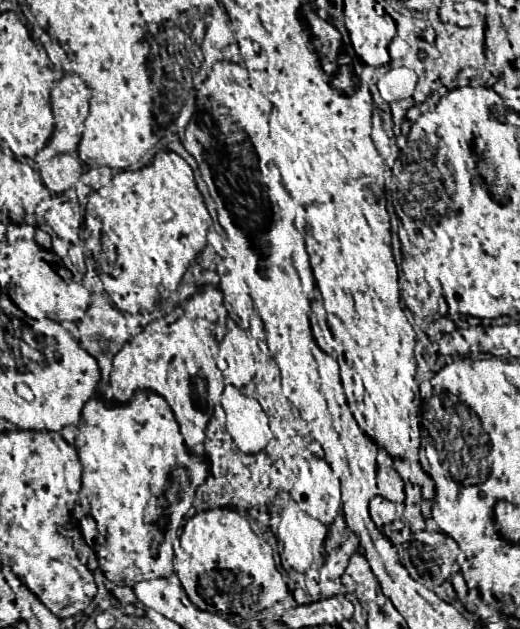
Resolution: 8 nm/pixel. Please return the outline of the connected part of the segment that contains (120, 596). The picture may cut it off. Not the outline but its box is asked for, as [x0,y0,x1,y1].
[111,584,135,604]

